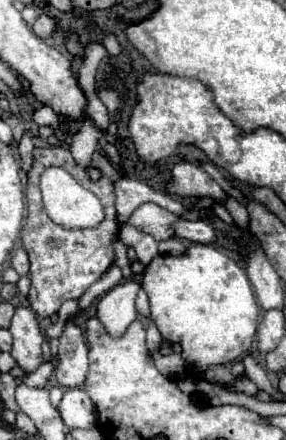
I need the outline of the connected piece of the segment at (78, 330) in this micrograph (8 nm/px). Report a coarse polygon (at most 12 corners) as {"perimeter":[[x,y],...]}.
{"perimeter":[[68,321],[58,337],[56,379],[80,387],[88,373],[84,331]]}

